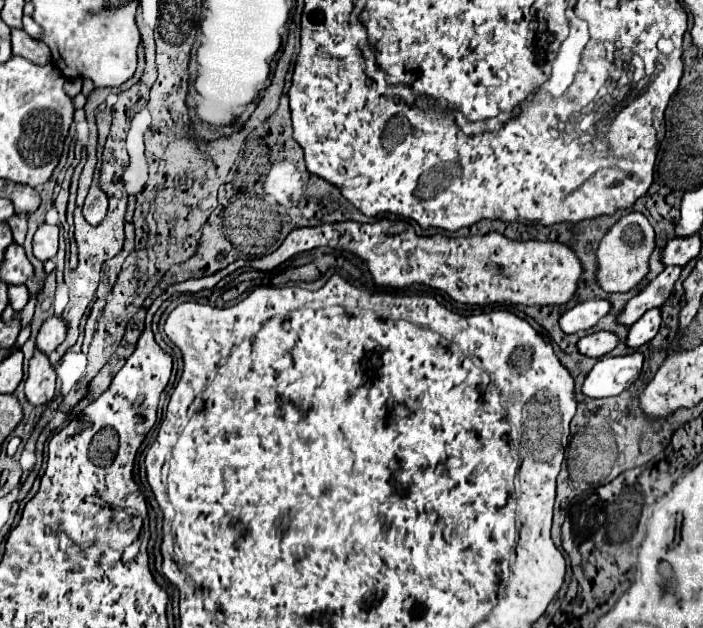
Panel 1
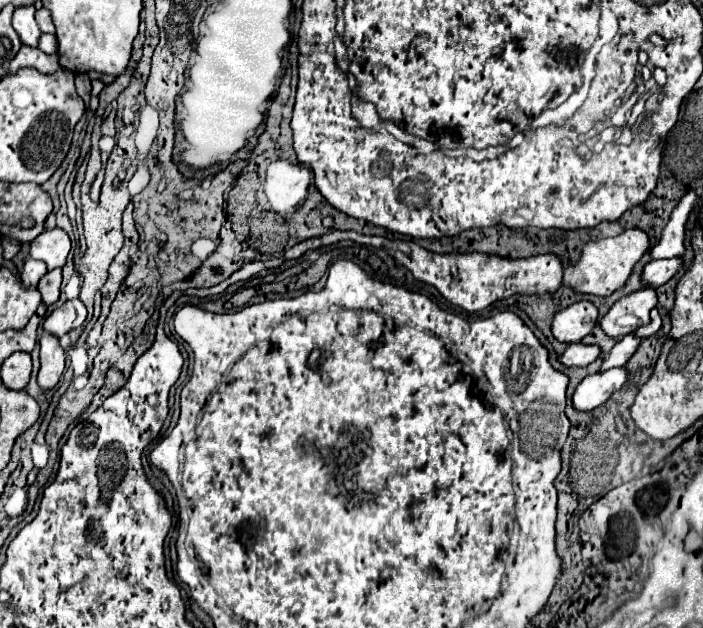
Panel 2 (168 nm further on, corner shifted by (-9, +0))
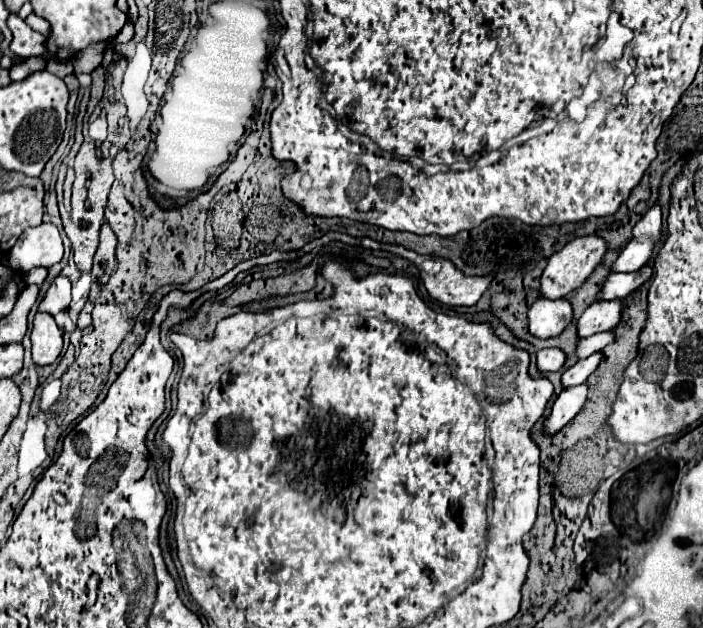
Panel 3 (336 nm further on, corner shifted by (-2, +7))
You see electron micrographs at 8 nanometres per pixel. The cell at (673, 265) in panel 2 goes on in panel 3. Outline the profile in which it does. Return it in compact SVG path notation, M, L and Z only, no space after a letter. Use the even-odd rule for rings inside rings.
M645 265L641 271L633 271L633 273L611 273L605 281L605 285L601 287L601 293L597 295L597 301L605 299L621 299L627 297L629 293L633 293L635 289L641 287L643 281L647 281L651 277L653 269L649 265Z

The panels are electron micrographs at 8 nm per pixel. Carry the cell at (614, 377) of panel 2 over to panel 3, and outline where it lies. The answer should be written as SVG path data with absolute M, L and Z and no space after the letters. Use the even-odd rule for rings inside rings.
M585 383L563 391L551 409L551 415L543 421L543 433L549 437L557 435L581 411L581 407L585 405L585 399L587 399Z

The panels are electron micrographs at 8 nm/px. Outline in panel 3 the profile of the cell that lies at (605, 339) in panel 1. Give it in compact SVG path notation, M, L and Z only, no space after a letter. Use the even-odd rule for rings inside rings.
M541 349L537 351L537 369L541 373L559 371L565 363L565 353L561 349Z

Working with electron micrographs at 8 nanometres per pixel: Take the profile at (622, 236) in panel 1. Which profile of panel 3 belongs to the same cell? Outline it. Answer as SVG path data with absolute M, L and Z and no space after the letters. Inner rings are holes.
M579 237L553 253L541 275L539 293L547 299L561 299L583 285L605 257L607 245L601 237Z

